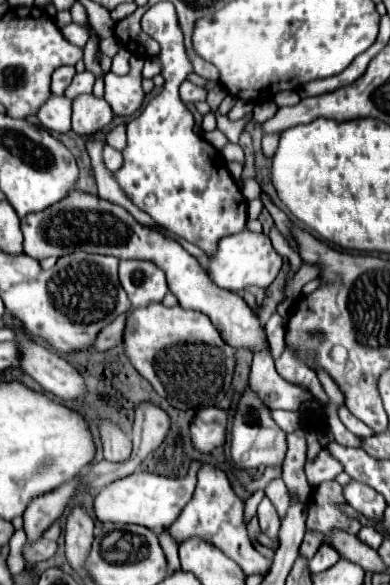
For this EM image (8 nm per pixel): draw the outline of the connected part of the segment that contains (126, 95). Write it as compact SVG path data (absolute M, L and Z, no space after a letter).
M132 54L130 58L130 71L127 75L106 75L106 95L104 99L112 107L114 115L128 117L134 115L142 103L144 103L144 93L142 89L142 69L145 57Z

